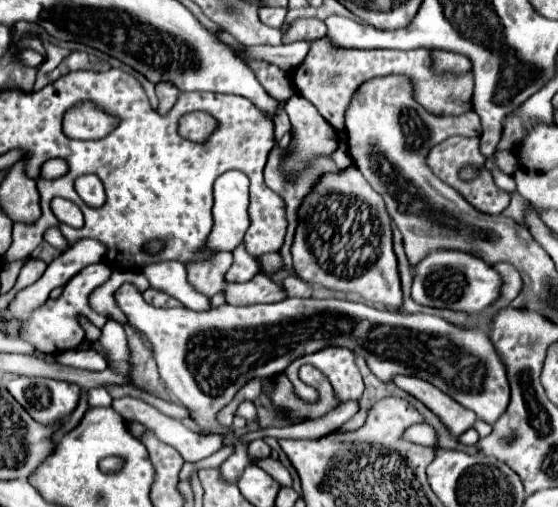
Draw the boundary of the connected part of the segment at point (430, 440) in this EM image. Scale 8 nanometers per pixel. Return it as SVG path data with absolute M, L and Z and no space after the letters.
M422 423L422 425L412 425L408 431L406 431L406 435L404 435L406 439L410 439L410 441L414 441L414 443L422 443L422 445L426 445L426 447L438 447L438 433L436 433L436 429L432 427L432 425L428 425L428 423Z

